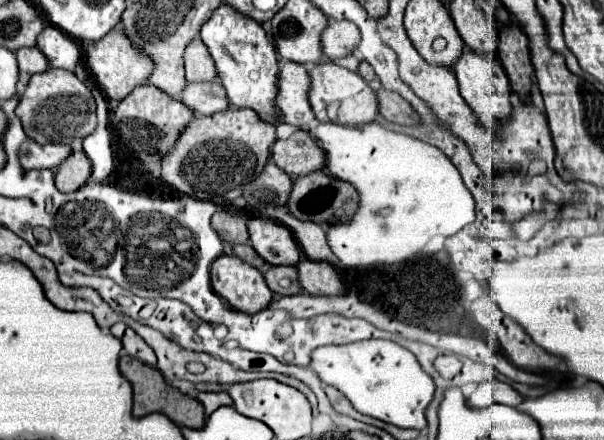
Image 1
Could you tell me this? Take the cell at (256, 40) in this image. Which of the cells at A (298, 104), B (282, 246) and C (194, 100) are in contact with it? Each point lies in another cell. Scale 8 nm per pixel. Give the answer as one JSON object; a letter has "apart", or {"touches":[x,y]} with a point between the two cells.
{"A":{"touches":[276,94]},"B":"apart","C":{"touches":[224,91]}}

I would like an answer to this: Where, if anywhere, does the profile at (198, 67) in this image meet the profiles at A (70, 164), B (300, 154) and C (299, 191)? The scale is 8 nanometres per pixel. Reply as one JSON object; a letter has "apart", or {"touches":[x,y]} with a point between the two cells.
{"A":"apart","B":"apart","C":"apart"}

